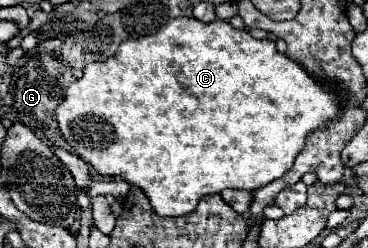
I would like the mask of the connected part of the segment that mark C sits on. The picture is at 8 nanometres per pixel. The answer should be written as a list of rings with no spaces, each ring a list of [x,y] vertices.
[[[173,18],[155,34],[131,38],[119,44],[117,54],[107,58],[105,62],[91,62],[85,66],[83,76],[69,84],[63,102],[55,108],[55,118],[61,128],[63,138],[73,148],[77,156],[89,162],[97,174],[101,176],[119,176],[131,186],[143,190],[149,198],[151,208],[161,218],[175,218],[193,212],[197,202],[207,194],[219,194],[225,188],[231,190],[249,190],[255,192],[257,188],[281,178],[293,166],[295,156],[301,152],[305,138],[309,132],[321,128],[331,118],[339,116],[339,98],[333,86],[323,84],[309,76],[301,64],[293,62],[285,54],[275,50],[275,42],[271,40],[255,40],[247,30],[233,30],[225,20],[213,20],[209,24],[201,24],[195,18]]]

